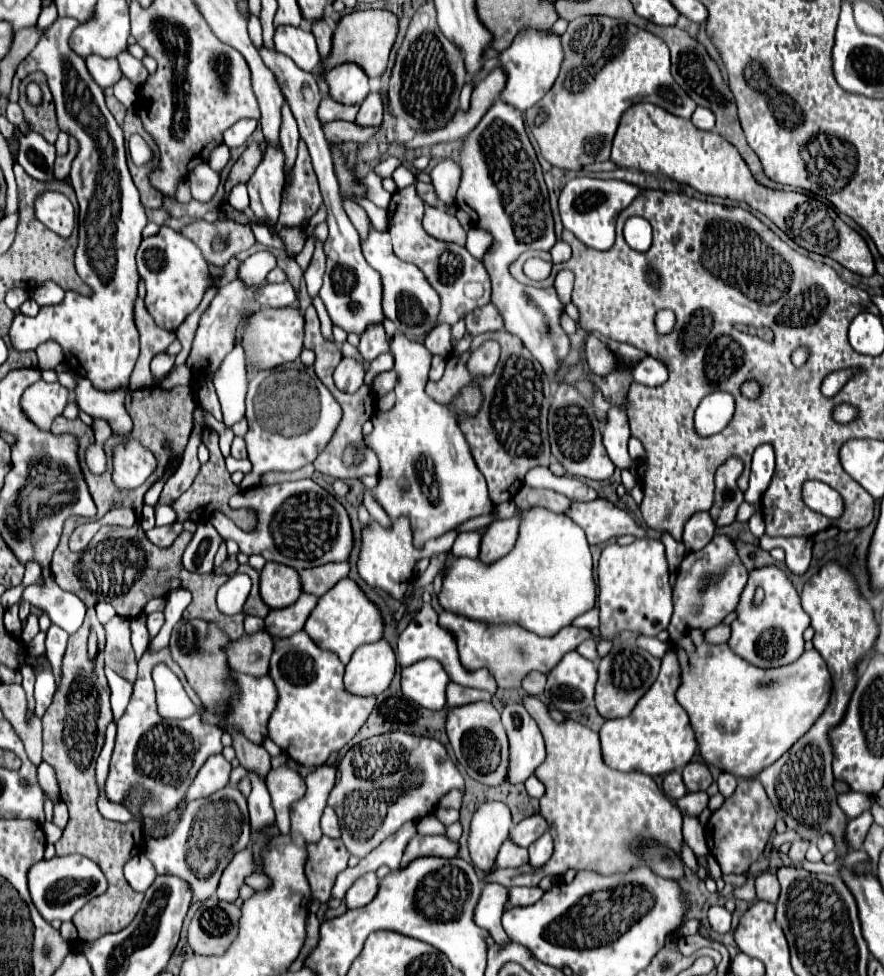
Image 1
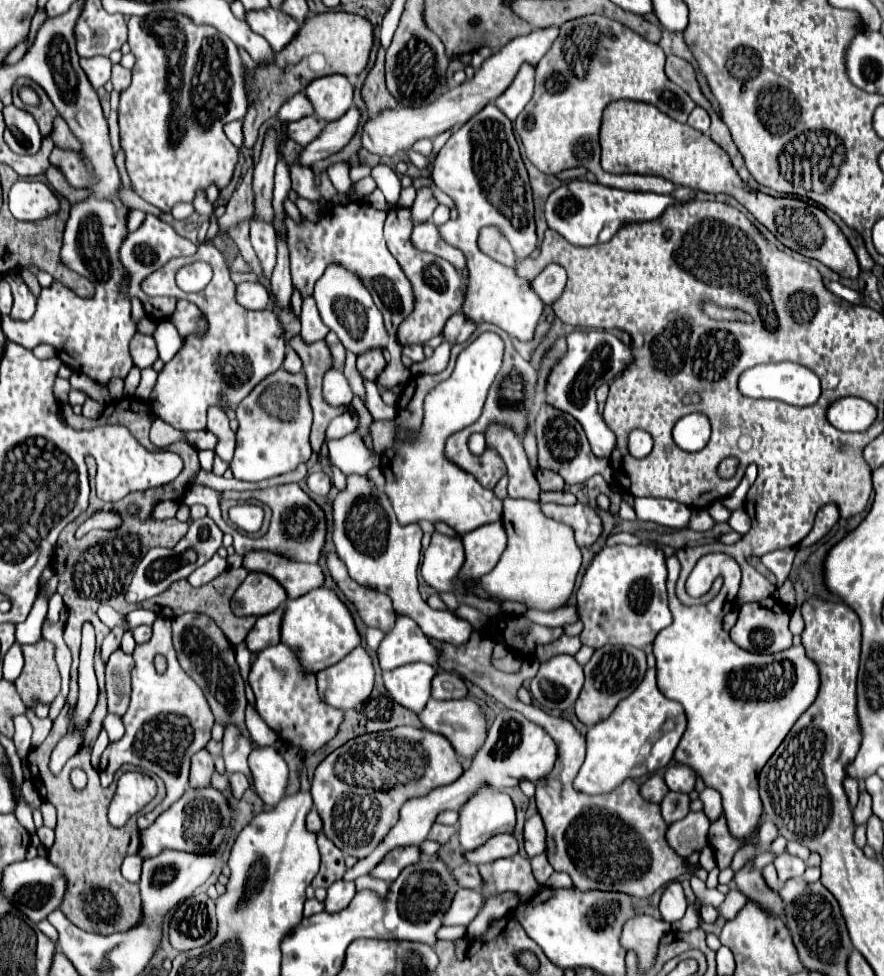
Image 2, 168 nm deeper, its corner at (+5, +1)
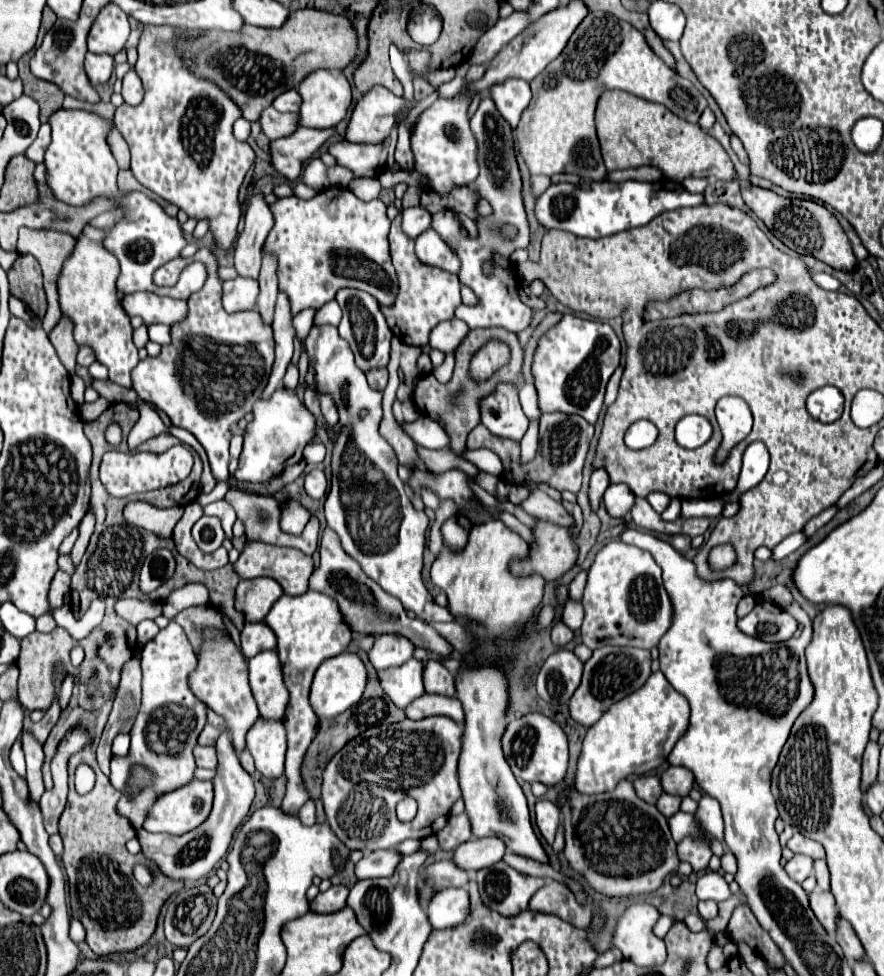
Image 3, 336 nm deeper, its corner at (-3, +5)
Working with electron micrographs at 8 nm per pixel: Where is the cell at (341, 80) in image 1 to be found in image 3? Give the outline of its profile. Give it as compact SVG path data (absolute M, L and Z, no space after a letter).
M316 70L300 86L300 126L332 128L344 120L352 104L352 88L342 72Z

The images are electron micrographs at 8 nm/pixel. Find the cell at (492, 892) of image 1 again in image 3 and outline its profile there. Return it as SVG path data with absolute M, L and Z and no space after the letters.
M444 888L434 894L428 906L428 920L434 928L452 928L468 918L470 896L464 888Z

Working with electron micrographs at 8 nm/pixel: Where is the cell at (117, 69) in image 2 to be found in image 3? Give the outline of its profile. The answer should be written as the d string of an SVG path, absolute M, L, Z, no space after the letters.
M130 70L122 80L122 96L124 96L126 104L138 104L144 96L142 82L134 70Z

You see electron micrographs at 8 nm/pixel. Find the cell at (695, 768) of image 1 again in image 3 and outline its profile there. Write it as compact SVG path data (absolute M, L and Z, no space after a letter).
M670 766L662 774L662 788L668 794L678 794L678 796L688 796L688 792L694 786L694 774L682 766Z

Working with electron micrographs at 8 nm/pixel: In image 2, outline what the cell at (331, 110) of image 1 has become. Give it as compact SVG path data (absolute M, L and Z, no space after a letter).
M304 92L286 100L278 110L280 122L292 122L292 120L304 118L304 116L312 116L312 104L308 102L308 98L304 98Z

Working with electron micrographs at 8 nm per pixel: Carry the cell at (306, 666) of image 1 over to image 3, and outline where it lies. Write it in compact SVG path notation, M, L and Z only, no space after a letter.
M266 650L248 660L250 688L256 698L262 718L282 720L288 706L288 688L284 686L284 672L274 650Z

